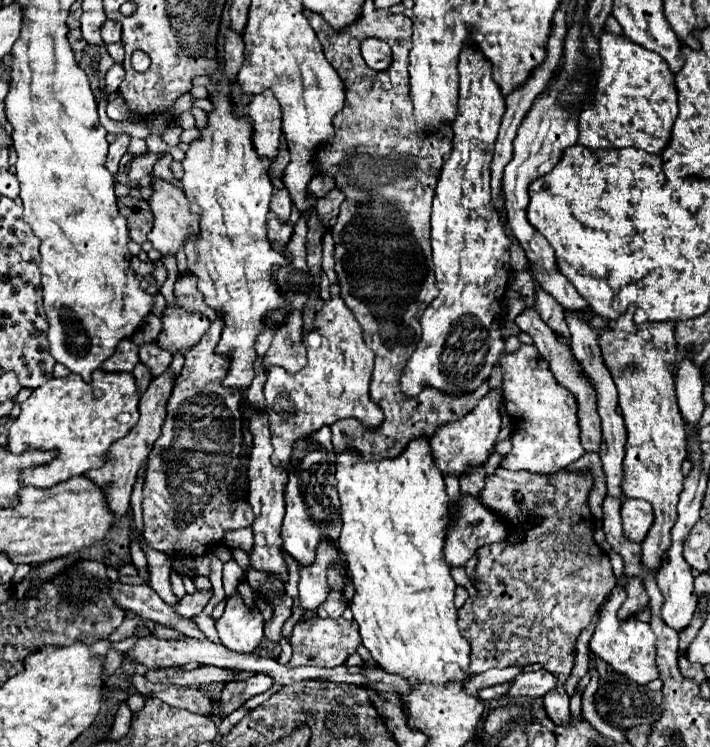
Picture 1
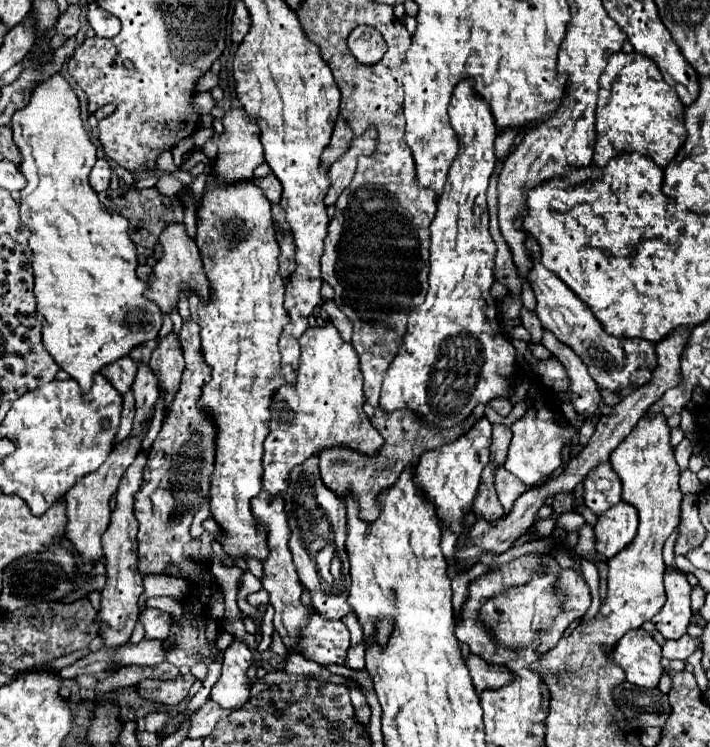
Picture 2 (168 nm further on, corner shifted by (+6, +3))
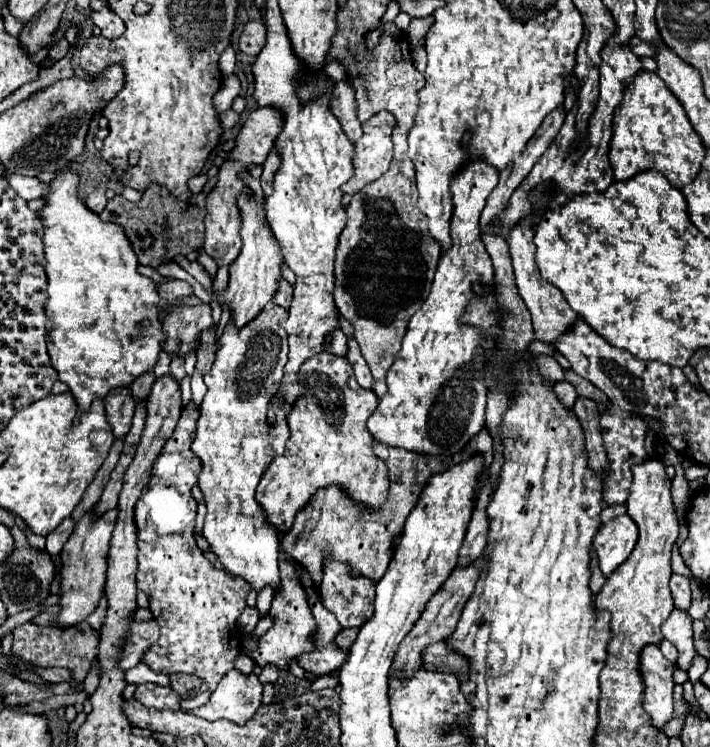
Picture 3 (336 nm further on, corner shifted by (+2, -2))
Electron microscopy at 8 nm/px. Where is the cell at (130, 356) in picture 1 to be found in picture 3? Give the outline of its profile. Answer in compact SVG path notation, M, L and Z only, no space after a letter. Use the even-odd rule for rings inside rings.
M122 388L122 390L114 390L108 394L108 398L104 400L104 408L106 408L106 420L112 426L114 438L124 438L130 430L130 422L134 416L134 400L130 398L130 388Z

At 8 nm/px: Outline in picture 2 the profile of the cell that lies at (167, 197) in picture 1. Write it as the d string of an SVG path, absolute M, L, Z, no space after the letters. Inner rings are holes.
M166 223L164 231L160 235L160 245L162 245L162 257L152 267L152 275L150 275L150 281L148 281L148 291L144 293L144 297L154 301L164 313L170 313L178 305L178 289L180 287L184 291L194 289L196 293L202 293L206 289L206 295L208 295L206 277L202 277L200 251L198 251L196 241L186 233L184 223Z

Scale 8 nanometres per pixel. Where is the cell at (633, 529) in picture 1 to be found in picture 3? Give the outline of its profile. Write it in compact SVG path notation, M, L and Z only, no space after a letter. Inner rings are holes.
M628 514L602 524L594 538L594 550L604 578L608 578L630 556L636 546L636 538L638 526Z

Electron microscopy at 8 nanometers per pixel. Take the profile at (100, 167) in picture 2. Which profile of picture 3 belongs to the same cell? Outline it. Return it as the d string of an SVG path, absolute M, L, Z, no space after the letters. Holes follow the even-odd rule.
M96 188L88 198L86 198L86 206L92 210L92 212L96 212L96 214L100 214L102 210L104 210L104 206L106 206L106 190L104 188Z

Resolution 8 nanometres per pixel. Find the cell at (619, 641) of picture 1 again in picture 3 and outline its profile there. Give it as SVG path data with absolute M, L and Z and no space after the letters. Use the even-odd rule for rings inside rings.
M646 646L640 654L640 674L644 682L644 708L654 728L662 728L672 720L674 700L674 664L664 658L658 646Z

